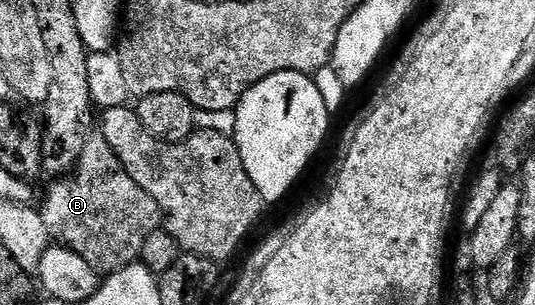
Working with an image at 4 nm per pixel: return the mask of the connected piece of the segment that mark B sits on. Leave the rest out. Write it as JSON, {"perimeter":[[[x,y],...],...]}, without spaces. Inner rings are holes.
{"perimeter":[[[89,136],[74,172],[53,181],[56,182],[49,187],[44,202],[39,202],[38,205],[48,236],[57,246],[64,246],[80,255],[99,275],[117,273],[133,264],[139,258],[142,243],[146,243],[150,231],[161,228],[162,214],[158,203],[150,199],[150,195],[146,195],[146,191],[142,191],[142,187],[138,187],[134,179],[130,179],[118,155],[114,155],[110,143],[106,143],[104,137]]]}

